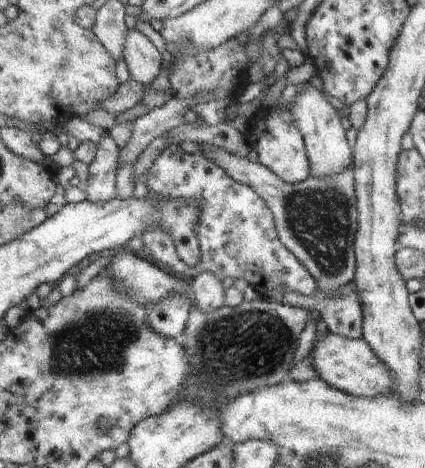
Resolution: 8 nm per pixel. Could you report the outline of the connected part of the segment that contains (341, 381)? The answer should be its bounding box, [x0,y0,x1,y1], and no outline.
[312,332,394,397]

